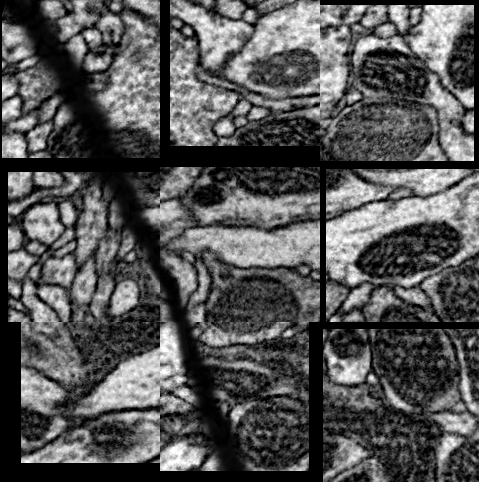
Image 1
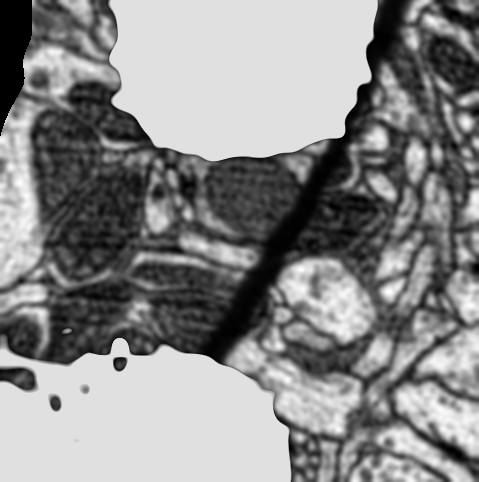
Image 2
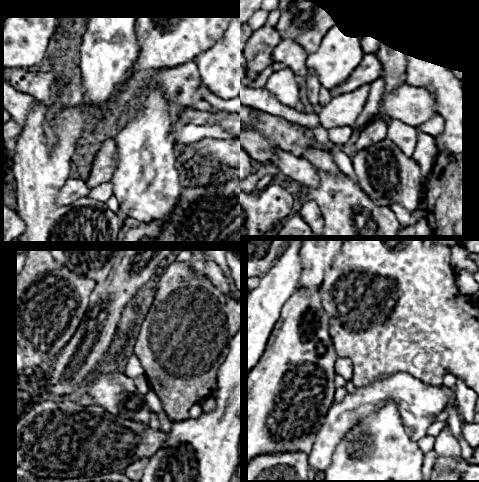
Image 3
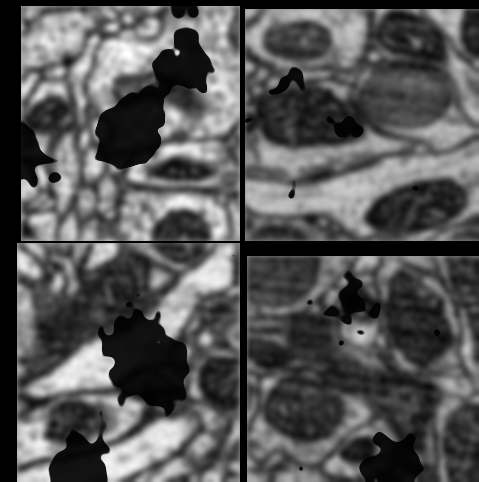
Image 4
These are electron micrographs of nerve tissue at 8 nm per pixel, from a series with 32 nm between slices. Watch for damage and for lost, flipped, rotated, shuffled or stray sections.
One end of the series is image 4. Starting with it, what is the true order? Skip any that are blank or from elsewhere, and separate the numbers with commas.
4, 1, 3, 2

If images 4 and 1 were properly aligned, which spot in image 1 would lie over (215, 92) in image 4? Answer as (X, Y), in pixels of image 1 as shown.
(180, 130)

